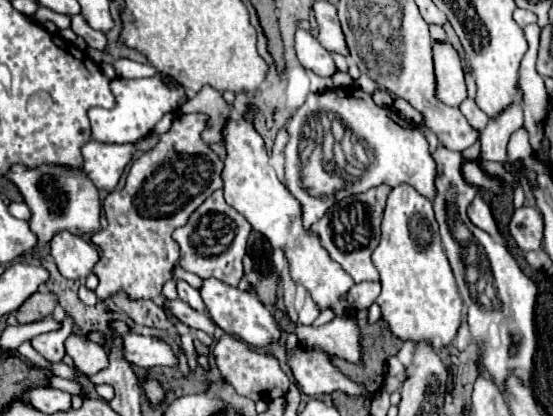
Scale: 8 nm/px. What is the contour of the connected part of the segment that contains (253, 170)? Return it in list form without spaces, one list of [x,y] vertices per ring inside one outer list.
[[[254,108],[250,110],[250,114],[246,118],[230,118],[226,120],[226,126],[224,126],[224,146],[226,146],[226,160],[224,160],[224,172],[222,172],[222,180],[224,180],[224,196],[226,196],[226,202],[236,208],[250,224],[256,232],[264,234],[268,238],[268,242],[272,244],[272,248],[278,248],[284,252],[286,260],[288,260],[288,266],[290,266],[290,276],[296,284],[304,286],[312,300],[316,302],[316,306],[320,310],[326,310],[326,308],[332,308],[334,314],[346,314],[348,310],[348,304],[346,300],[342,300],[342,296],[356,284],[344,270],[342,266],[338,266],[338,262],[334,262],[328,252],[324,250],[324,246],[320,244],[320,238],[318,234],[314,234],[312,230],[304,230],[302,226],[302,206],[300,202],[296,202],[296,198],[290,194],[290,190],[278,180],[274,168],[268,164],[268,152],[264,148],[264,140],[260,138],[260,134],[254,130],[252,126],[252,112]]]

